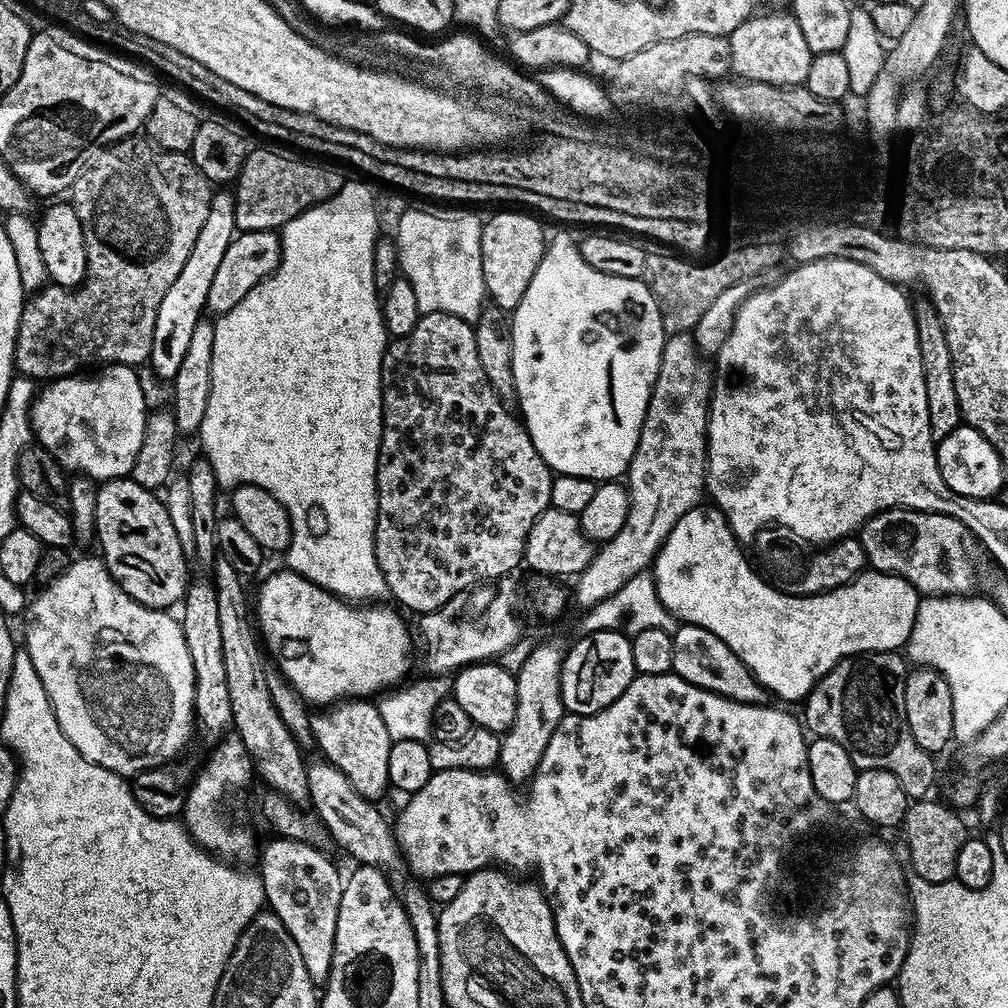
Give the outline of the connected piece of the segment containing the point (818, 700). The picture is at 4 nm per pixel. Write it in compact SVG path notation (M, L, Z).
M899 651L861 652L858 656L847 656L812 687L802 704L802 720L813 737L825 736L838 742L838 746L850 754L857 769L890 770L890 774L902 782L902 790L906 790L906 794L917 801L925 799L931 793L928 791L935 786L936 764L932 761L935 760L933 753L922 750L922 746L914 742L914 734L910 734L910 722L906 722L906 678L909 671L909 661Z

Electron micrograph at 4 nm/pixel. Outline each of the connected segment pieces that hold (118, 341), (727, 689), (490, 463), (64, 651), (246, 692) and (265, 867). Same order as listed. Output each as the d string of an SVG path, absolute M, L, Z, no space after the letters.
M143 135L129 136L126 140L118 140L115 144L96 153L92 157L84 173L72 183L70 189L70 203L72 209L78 214L78 222L82 222L82 234L86 242L86 262L88 269L84 275L84 282L79 288L73 290L64 288L61 284L49 283L39 292L31 293L24 301L24 309L18 322L18 334L16 335L16 367L19 375L26 376L37 382L51 382L59 380L61 376L74 376L81 370L88 370L91 364L107 366L110 364L131 364L140 366L152 355L152 343L154 342L154 326L158 318L158 306L162 306L162 298L166 298L166 290L174 283L174 278L182 274L182 266L186 266L186 258L190 258L190 250L194 250L194 241L206 222L206 214L210 214L210 202L214 188L198 170L188 152L171 152L165 148L159 148L151 140Z
M681 623L677 627L672 641L674 642L674 662L672 672L681 676L699 688L710 690L719 696L737 700L743 704L763 704L766 700L766 689L754 678L752 669L748 668L718 634L710 634L702 626Z
M453 313L421 315L410 334L395 337L384 349L380 386L384 390L384 429L380 435L380 453L376 463L376 557L391 599L396 599L395 603L401 609L409 608L415 614L423 614L438 610L459 592L467 592L485 582L499 581L501 577L515 573L516 567L521 567L526 538L537 518L551 505L550 486L554 473L538 454L517 413L513 409L512 413L508 409L511 407L488 384L486 370L482 370L482 361L478 359L475 327Z
M100 558L96 560L73 559L72 565L58 579L40 590L33 600L31 597L26 608L26 616L29 616L32 621L29 622L28 629L24 632L23 647L30 654L30 662L34 662L34 670L38 670L38 678L42 678L42 686L46 686L46 694L58 718L58 726L62 726L66 738L74 742L74 746L87 760L106 770L117 772L125 778L131 778L137 772L145 772L151 768L165 767L169 762L175 761L172 759L187 746L188 739L194 736L196 715L194 662L190 662L190 650L186 650L183 623L177 617L175 620L174 617L168 615L172 614L134 602L134 598L130 598L130 594L126 594L126 590L122 590L118 582L111 577L103 559Z
M219 555L210 565L210 576L216 585L218 598L218 623L222 629L222 663L226 666L232 728L246 746L255 775L259 779L261 776L271 791L277 792L291 804L307 805L310 800L309 761L304 760L305 749L292 737L290 730L286 730L282 718L278 718L278 710L274 710L274 698L270 698L270 690L266 687L266 652L254 627L254 616L250 611L250 592L248 596L247 590L244 589L245 581L238 574L238 570L234 570L234 566L230 566L230 562L226 562L226 558Z
M272 838L268 845L263 845L258 858L258 875L264 884L264 898L267 907L290 930L290 938L298 946L302 954L302 962L306 962L306 970L310 974L312 983L323 986L328 982L328 975L334 962L334 946L336 945L336 931L338 930L338 906L342 902L344 880L338 869L332 865L332 860L321 849L310 846L306 842Z

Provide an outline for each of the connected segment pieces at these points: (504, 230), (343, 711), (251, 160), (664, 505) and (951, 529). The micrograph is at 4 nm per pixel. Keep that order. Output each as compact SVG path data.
M524 210L508 211L512 212L496 212L492 217L487 217L481 230L482 274L486 296L501 310L514 310L518 302L522 302L522 294L526 294L526 286L530 286L530 278L534 278L546 247L544 228L535 220L535 215Z
M349 698L329 707L327 710L317 712L320 713L315 713L312 716L312 733L316 739L316 748L319 751L324 751L323 759L327 763L333 764L338 770L342 770L342 774L346 774L346 778L354 786L354 790L358 790L358 794L362 798L373 802L379 801L379 796L384 791L389 791L390 788L388 775L390 774L390 746L392 740L377 705L368 698Z
M255 148L249 151L246 162L242 166L240 175L234 181L234 218L236 226L240 232L271 232L283 229L298 214L310 210L316 204L321 204L323 200L330 200L338 194L338 190L343 186L346 179L345 173L335 172L332 168L327 168L324 164L315 164L315 159L304 158L299 160L296 156L283 156L280 152L275 152L272 148Z
M687 332L669 335L664 341L664 353L646 406L636 453L626 473L626 522L622 522L622 530L614 538L599 545L586 570L575 577L576 600L581 609L587 610L610 598L630 578L649 571L678 518L705 499L708 401L712 399L714 376L703 359L695 339Z
M887 508L860 527L858 539L875 571L901 576L924 596L962 596L971 593L975 584L977 587L976 560L972 557L974 541L962 522L946 514Z

